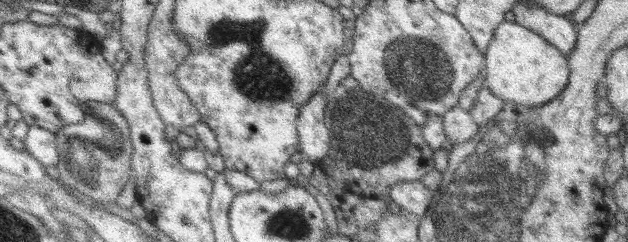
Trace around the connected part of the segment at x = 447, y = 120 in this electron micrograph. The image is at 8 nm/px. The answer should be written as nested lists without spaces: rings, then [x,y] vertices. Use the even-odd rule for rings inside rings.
[[[457,106],[445,111],[439,120],[442,122],[444,136],[452,146],[469,141],[478,130],[469,112]]]

